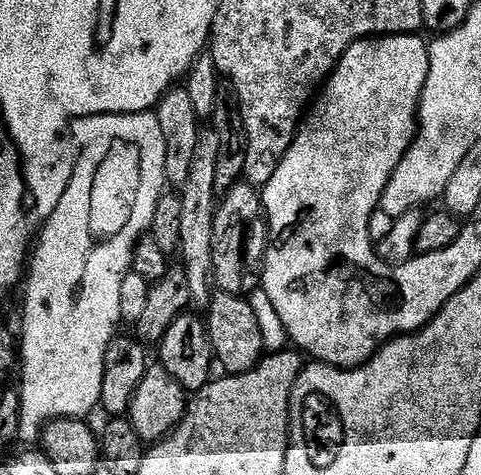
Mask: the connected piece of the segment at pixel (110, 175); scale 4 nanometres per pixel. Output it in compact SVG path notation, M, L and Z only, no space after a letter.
M141 111L135 115L87 115L84 119L75 119L72 124L72 139L76 144L76 162L73 164L72 181L60 197L60 205L48 217L36 239L32 258L28 263L28 282L26 300L22 303L22 347L20 343L20 371L22 367L22 387L20 386L20 429L18 439L26 445L34 445L42 438L42 432L47 423L54 419L81 419L89 416L89 411L100 404L100 385L104 381L106 368L106 350L116 337L114 331L122 323L120 313L120 285L124 285L124 277L131 274L134 266L134 247L139 239L151 230L153 214L157 203L162 199L167 186L164 165L164 133L160 129L160 121L154 111Z

